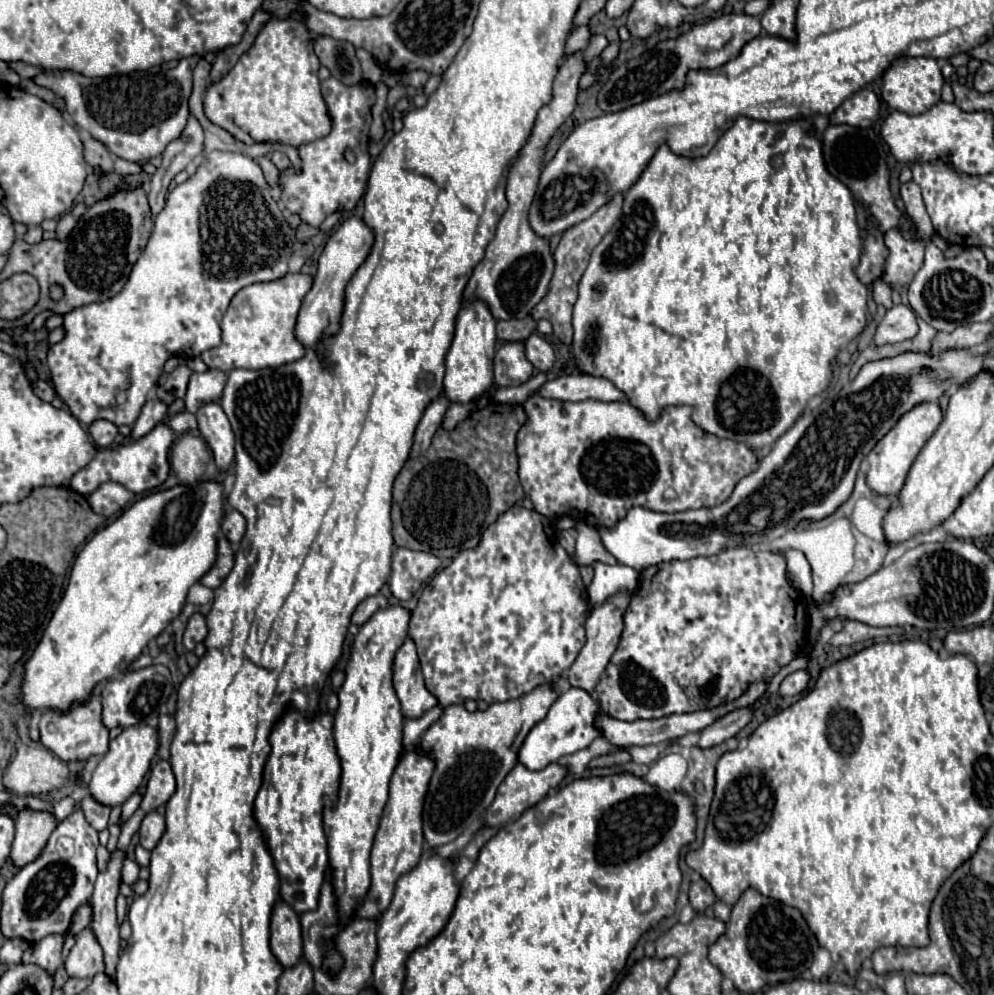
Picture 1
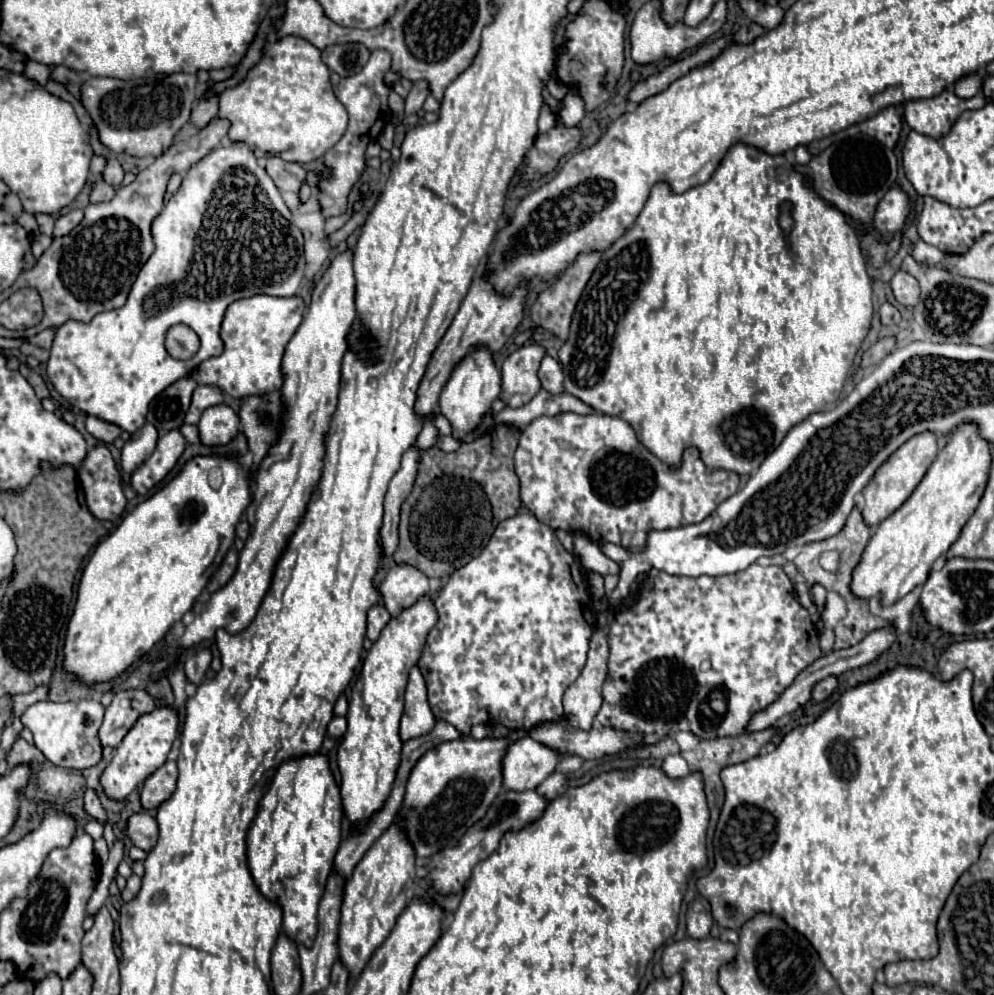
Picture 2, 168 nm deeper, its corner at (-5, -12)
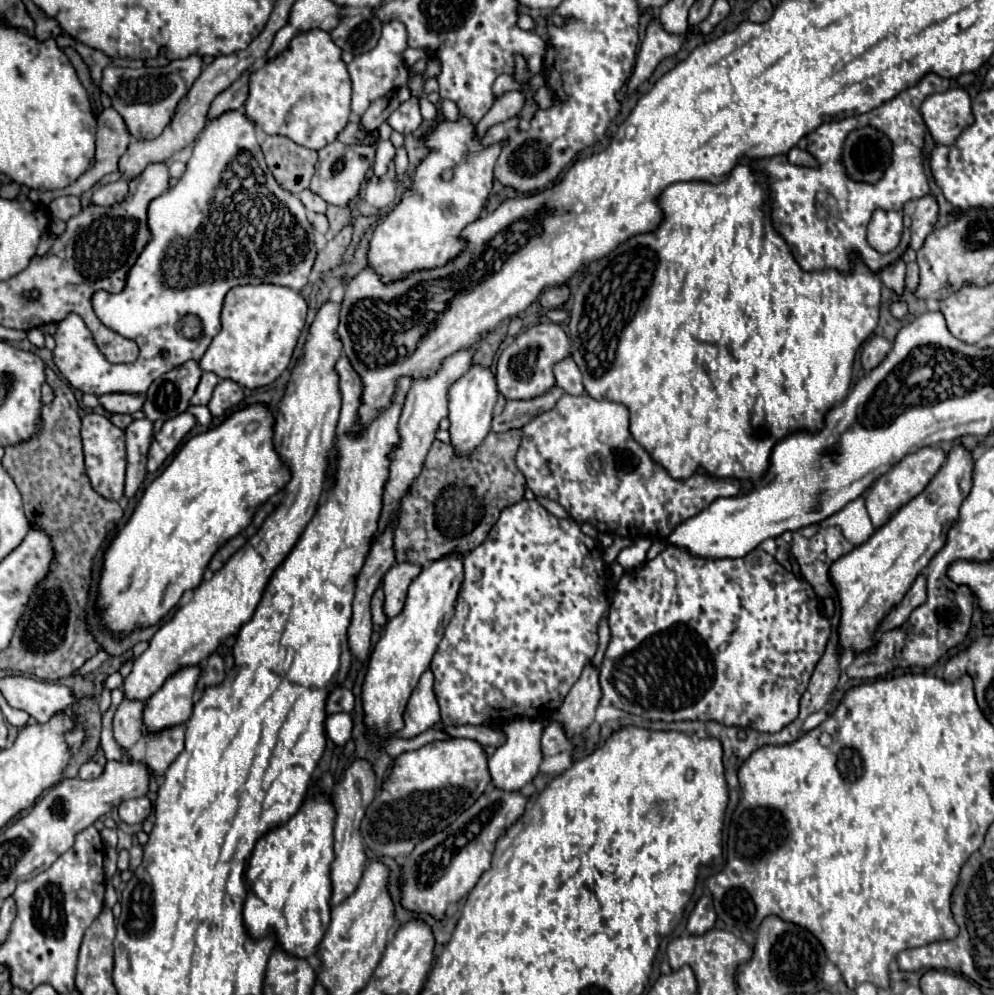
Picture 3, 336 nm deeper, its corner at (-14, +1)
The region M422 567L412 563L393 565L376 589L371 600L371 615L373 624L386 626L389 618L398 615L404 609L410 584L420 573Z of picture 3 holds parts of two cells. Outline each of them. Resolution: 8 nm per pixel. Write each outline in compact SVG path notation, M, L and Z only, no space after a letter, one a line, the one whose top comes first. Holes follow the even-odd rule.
M402 563L393 565L381 582L384 590L384 609L388 618L394 617L404 609L406 597L410 584L420 573L422 567L412 563Z
M379 586L379 589L376 589L374 596L372 596L370 605L373 624L386 626L386 623L388 623L389 618L384 609L384 600L384 590Z

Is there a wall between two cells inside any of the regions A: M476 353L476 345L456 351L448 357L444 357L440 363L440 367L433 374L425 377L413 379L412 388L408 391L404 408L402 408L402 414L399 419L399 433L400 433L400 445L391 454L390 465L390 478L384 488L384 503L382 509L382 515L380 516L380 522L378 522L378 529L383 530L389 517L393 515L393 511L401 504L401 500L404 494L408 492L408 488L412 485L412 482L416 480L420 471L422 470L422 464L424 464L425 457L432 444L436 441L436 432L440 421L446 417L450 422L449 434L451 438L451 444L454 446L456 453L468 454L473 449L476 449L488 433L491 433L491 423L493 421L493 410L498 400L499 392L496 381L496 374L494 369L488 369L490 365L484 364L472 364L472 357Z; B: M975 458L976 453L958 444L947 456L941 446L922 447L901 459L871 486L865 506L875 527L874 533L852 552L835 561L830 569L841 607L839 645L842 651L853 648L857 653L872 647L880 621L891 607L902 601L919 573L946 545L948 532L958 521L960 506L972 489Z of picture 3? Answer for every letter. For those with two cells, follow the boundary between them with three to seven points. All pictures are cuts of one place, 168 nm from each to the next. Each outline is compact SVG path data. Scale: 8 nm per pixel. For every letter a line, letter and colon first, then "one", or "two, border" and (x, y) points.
A: two, border (472, 364), (447, 390), (447, 417)
B: two, border (947, 456), (923, 489), (875, 529)

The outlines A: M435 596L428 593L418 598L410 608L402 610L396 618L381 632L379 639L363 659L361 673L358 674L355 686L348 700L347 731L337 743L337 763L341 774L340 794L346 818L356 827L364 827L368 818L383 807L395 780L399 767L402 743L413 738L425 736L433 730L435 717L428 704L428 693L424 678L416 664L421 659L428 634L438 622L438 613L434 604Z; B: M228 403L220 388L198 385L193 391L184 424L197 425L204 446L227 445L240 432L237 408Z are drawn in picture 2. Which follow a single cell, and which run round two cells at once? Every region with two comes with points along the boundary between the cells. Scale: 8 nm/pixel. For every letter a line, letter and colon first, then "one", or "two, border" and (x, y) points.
A: two, border (415, 664), (408, 673), (399, 720), (398, 736), (402, 742)
B: two, border (226, 401), (207, 407), (200, 414), (197, 424)

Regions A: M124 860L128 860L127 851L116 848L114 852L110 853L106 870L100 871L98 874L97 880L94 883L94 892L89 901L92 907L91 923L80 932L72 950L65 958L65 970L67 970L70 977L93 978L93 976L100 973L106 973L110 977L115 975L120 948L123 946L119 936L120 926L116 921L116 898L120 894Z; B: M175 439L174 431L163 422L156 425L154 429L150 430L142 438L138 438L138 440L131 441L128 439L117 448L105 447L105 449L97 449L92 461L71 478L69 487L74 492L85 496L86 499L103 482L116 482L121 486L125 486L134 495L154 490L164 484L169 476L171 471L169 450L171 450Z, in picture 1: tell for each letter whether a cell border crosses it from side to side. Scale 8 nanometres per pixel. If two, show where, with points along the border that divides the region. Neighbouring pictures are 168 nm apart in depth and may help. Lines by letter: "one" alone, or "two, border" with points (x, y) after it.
A: two, border (90, 924), (94, 937), (102, 950), (105, 972)
B: one

